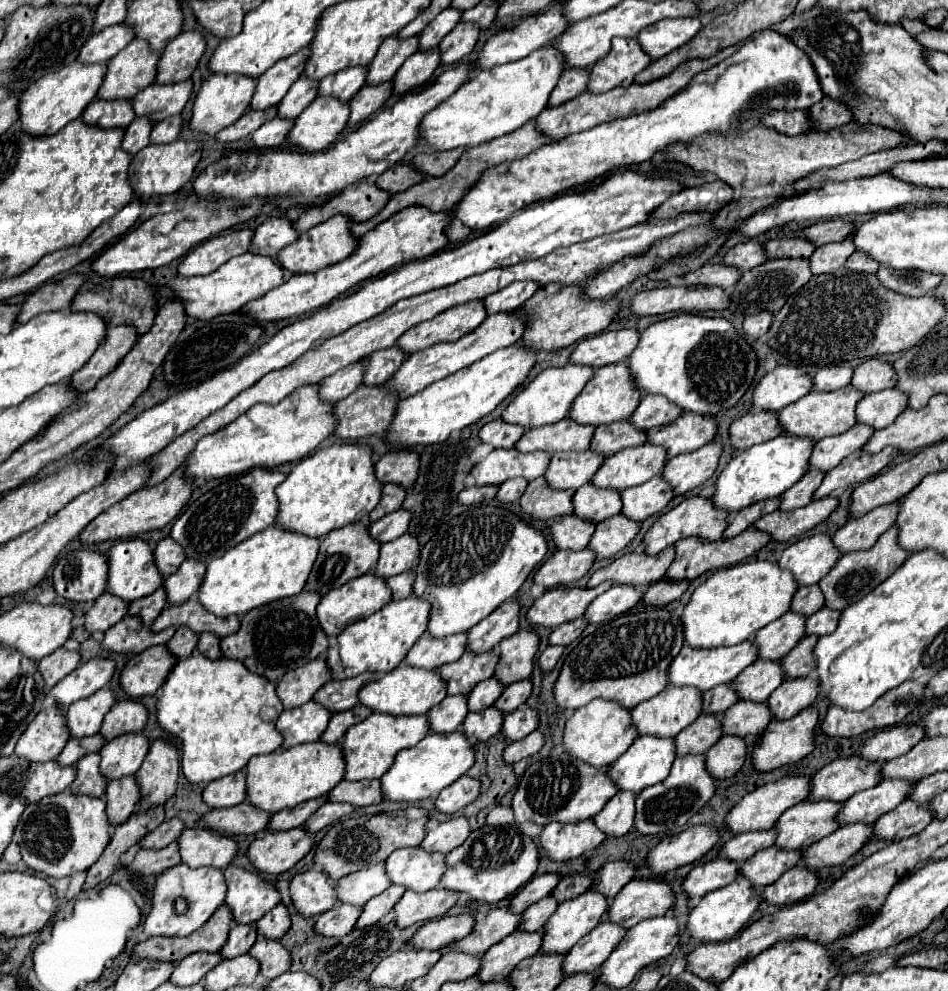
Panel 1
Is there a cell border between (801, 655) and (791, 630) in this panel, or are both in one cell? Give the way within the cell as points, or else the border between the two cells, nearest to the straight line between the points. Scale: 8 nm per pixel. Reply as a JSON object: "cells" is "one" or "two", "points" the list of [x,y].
{"cells":"two","points":[[781,660],[806,635]]}

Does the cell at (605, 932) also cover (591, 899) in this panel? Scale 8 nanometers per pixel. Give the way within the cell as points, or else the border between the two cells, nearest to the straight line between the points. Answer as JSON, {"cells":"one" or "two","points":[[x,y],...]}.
{"cells":"two","points":[[564,955],[583,936],[586,936],[593,928],[596,928],[597,924],[605,920]]}

